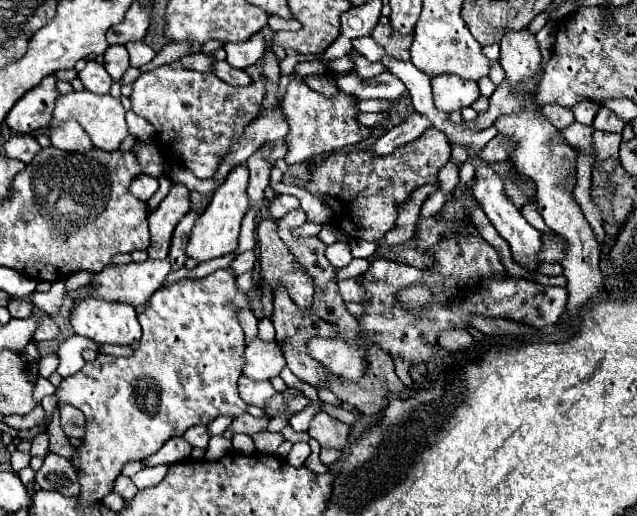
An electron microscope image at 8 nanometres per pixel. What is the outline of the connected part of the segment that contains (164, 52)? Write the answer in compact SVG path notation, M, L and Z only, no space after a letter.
M170 42L168 46L164 46L156 56L154 60L150 62L152 70L162 66L162 64L168 64L168 62L174 62L186 54L192 54L192 52L198 52L196 50L196 44L194 42Z

